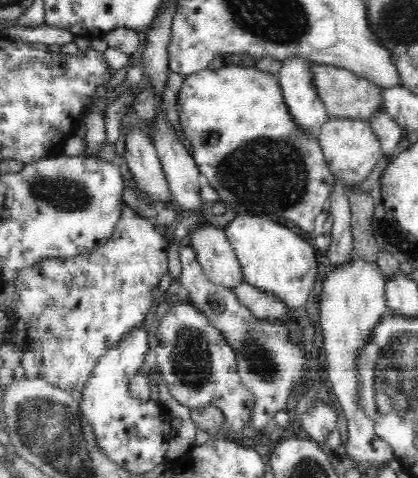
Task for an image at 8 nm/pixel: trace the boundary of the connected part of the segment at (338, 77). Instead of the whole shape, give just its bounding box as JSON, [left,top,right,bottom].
[314,64,383,120]

